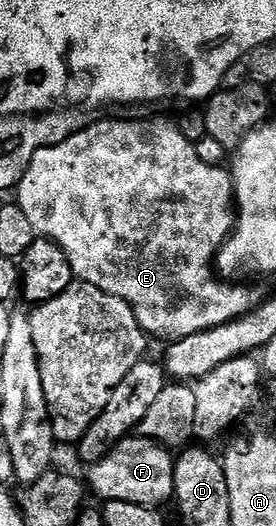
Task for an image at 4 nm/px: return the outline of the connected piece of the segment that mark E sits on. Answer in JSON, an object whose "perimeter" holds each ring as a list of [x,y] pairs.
{"perimeter":[[[105,118],[81,132],[75,132],[61,144],[52,144],[49,148],[40,148],[34,154],[26,174],[18,185],[18,203],[22,210],[26,210],[26,218],[34,226],[37,237],[52,240],[66,254],[72,267],[72,275],[79,283],[98,286],[106,294],[114,298],[122,298],[136,315],[136,321],[145,333],[157,336],[163,342],[181,340],[190,334],[198,334],[210,330],[214,326],[222,326],[226,322],[236,320],[252,311],[254,301],[252,292],[248,288],[235,288],[235,283],[225,282],[218,278],[214,271],[214,261],[220,247],[228,241],[232,230],[236,226],[238,209],[234,203],[234,189],[232,174],[227,167],[206,166],[202,158],[198,158],[196,145],[190,143],[182,134],[179,123],[168,120],[128,120],[132,118]]]}

